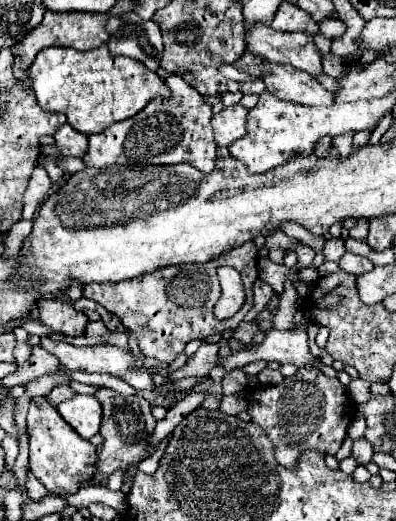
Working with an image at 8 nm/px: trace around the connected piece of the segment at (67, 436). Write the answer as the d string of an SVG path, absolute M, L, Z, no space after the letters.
M32 398L28 410L30 434L30 470L56 496L78 492L78 488L96 474L96 448L80 438L44 398Z

